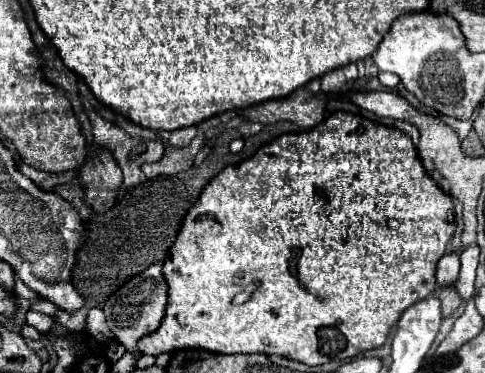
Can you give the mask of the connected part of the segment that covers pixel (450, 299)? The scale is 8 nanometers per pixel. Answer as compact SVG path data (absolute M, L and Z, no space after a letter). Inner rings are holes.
M440 288L438 294L440 294L440 300L442 300L444 318L448 318L450 314L454 314L458 310L458 306L462 304L462 298L458 296L456 288Z

